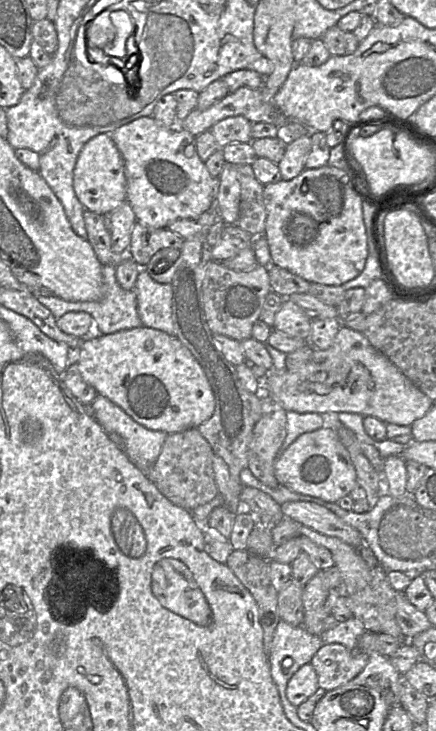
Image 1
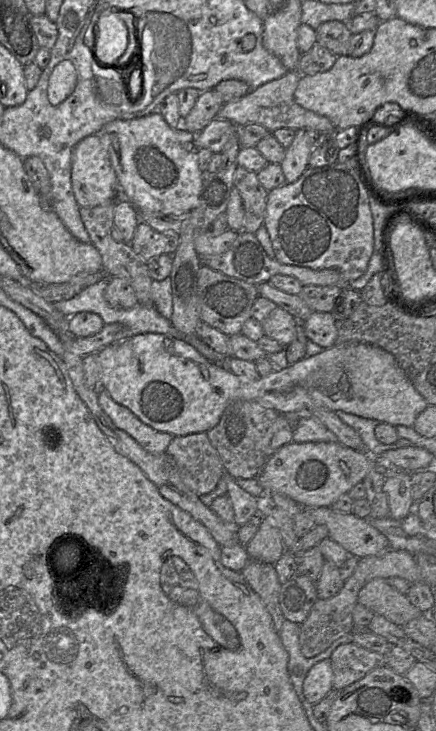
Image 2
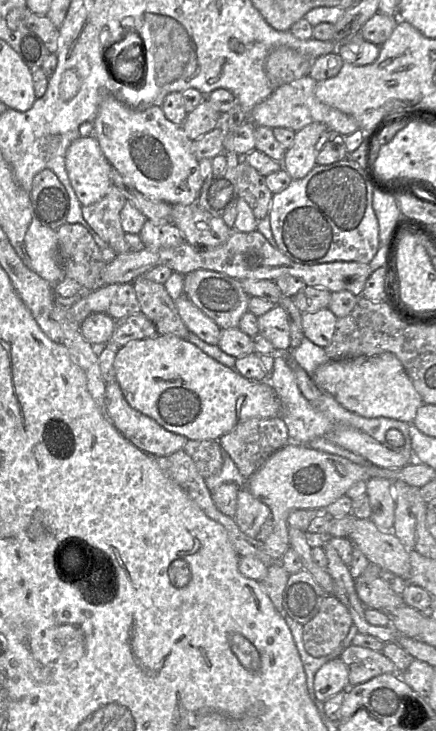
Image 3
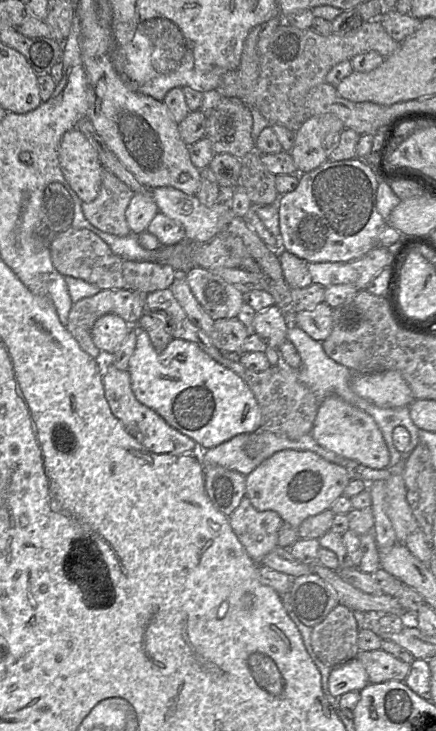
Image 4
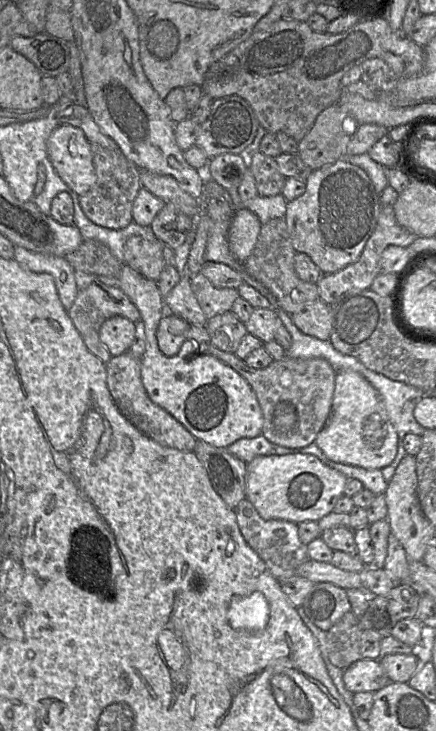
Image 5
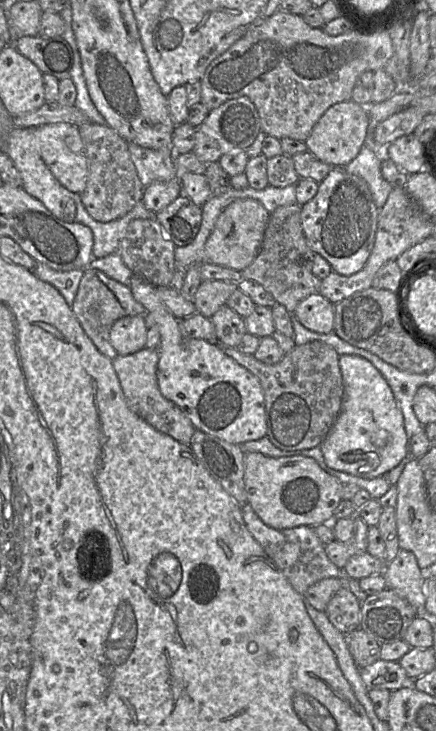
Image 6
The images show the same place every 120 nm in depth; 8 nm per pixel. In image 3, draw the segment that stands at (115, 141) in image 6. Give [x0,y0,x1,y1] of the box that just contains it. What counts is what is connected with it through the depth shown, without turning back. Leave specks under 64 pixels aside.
[82,184,131,255]

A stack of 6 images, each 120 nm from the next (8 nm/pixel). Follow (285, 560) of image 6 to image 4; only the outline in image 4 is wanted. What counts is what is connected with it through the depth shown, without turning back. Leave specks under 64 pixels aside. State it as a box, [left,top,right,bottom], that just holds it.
[229,496,284,564]

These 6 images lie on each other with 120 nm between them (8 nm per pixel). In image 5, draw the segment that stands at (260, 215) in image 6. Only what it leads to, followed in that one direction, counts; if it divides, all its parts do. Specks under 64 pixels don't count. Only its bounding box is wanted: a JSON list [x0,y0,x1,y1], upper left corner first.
[228,208,262,261]

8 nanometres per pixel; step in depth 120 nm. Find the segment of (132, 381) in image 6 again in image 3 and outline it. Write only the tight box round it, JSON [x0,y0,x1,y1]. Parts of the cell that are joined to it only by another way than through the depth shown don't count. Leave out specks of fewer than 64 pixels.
[104,381,188,457]

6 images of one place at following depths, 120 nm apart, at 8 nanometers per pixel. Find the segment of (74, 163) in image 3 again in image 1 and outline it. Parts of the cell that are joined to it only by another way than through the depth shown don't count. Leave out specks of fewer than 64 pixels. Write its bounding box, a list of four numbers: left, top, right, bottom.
[73,134,126,215]

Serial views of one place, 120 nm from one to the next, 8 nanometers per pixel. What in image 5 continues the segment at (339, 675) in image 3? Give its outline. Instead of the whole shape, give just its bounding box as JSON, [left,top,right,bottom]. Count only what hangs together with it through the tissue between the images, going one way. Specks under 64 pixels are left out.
[344,659,391,693]

